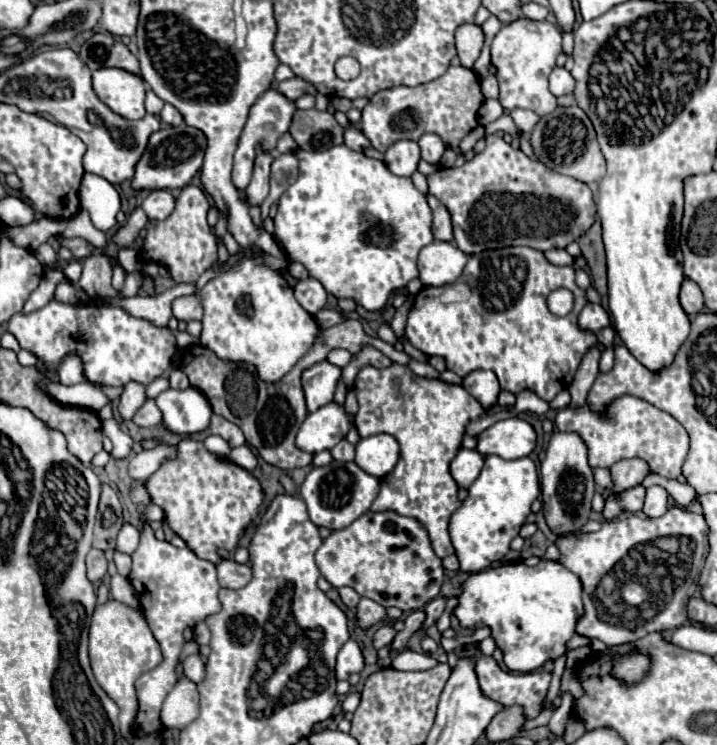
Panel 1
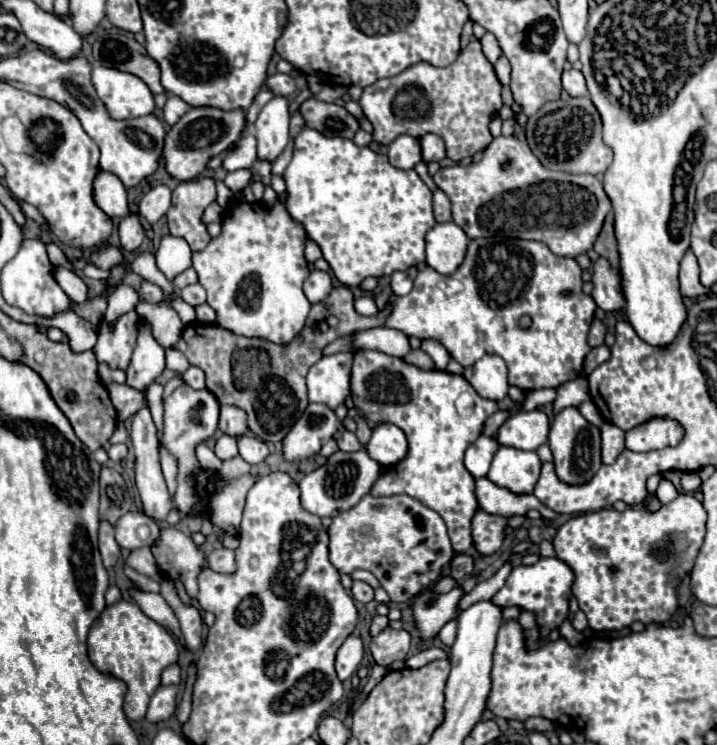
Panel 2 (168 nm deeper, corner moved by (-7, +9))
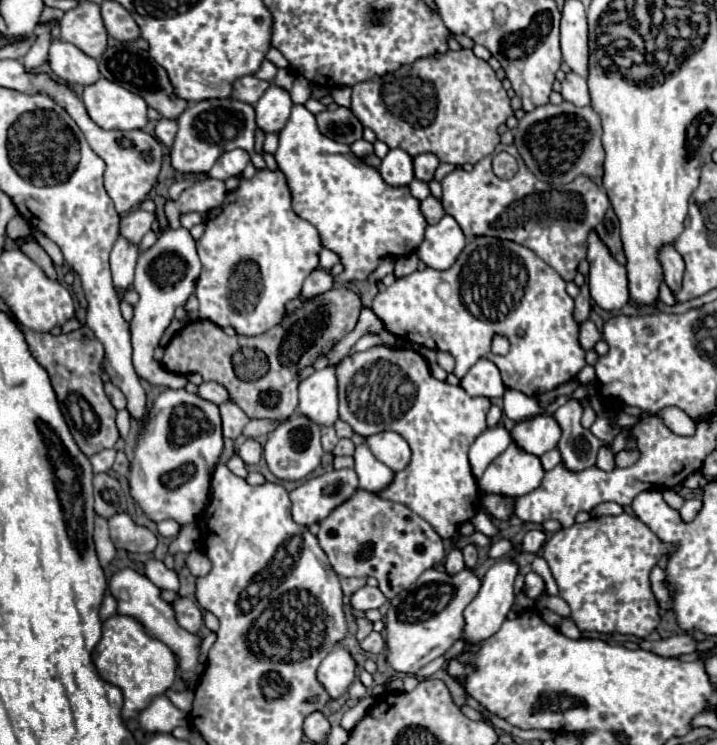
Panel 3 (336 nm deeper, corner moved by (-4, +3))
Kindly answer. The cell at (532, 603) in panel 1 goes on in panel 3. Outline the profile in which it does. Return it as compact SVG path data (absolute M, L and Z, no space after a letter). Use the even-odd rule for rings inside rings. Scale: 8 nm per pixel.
M529 572L525 576L525 586L523 586L523 594L531 600L539 600L545 594L545 582L537 572Z

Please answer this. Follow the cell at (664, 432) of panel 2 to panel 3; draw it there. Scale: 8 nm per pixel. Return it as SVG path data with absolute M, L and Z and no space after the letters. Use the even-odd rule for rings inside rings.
M633 448L633 450L621 450L617 456L615 456L615 462L617 462L617 466L633 466L635 462L639 460L639 448Z

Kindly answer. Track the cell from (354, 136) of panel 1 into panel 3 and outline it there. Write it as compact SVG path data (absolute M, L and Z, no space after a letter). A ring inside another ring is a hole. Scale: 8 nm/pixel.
M357 140L357 142L351 144L351 152L353 152L355 156L359 156L359 158L365 158L365 156L373 154L373 144L369 144L369 142L365 142L365 140Z

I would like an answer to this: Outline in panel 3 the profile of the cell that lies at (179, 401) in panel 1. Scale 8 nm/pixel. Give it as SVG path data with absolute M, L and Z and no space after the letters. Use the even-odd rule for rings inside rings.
M187 390L161 392L147 414L143 432L139 434L139 440L135 446L133 470L129 476L131 496L135 498L135 502L139 502L139 506L145 510L145 514L153 522L161 522L169 518L181 526L199 522L199 518L205 514L211 502L211 486L209 486L211 470L215 470L221 450L223 450L221 418L219 418L219 408L213 402L207 402L199 398L197 394L189 394Z

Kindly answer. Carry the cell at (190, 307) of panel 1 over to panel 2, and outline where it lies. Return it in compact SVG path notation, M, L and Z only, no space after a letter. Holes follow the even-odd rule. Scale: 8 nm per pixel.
M146 280L140 284L138 296L140 296L142 300L146 300L146 302L162 302L162 298L164 298L162 290L160 290L158 286L154 286L154 284L150 284L150 282L146 282Z

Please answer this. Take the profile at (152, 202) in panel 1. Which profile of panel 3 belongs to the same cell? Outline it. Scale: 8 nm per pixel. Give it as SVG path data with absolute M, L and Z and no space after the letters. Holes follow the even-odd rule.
M141 208L137 210L131 210L127 212L123 218L121 218L121 236L125 236L129 242L137 244L141 242L141 238L151 230L151 224L155 222L155 214L153 212L145 212Z

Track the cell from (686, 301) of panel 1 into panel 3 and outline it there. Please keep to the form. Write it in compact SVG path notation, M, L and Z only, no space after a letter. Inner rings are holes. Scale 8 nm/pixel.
M665 246L659 258L661 258L663 272L665 272L665 284L671 288L671 292L677 292L683 284L683 274L685 274L685 262L681 254L675 248Z

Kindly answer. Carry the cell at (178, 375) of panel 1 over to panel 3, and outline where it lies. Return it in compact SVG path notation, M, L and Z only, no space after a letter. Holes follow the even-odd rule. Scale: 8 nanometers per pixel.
M203 382L197 386L197 396L201 396L203 400L209 400L213 404L223 404L223 402L229 402L227 398L227 390L223 390L221 384L217 382Z

